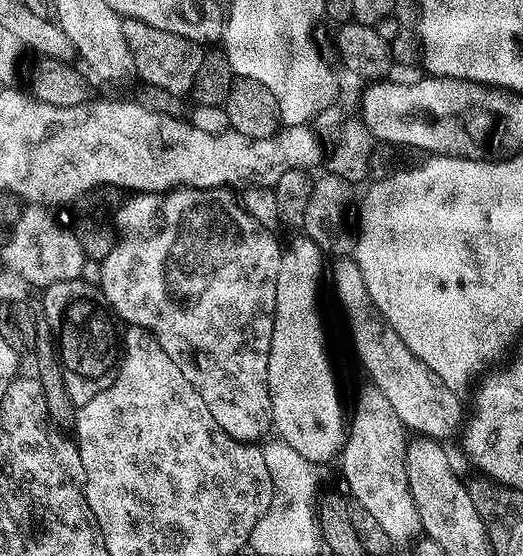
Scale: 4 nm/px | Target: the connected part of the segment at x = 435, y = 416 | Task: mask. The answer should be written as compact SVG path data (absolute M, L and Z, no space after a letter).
M336 257L332 263L332 291L344 310L344 319L348 322L348 335L352 338L352 347L364 366L367 378L383 395L390 400L398 421L402 421L409 432L425 435L431 439L448 441L456 431L456 426L466 419L464 407L455 390L444 386L435 373L427 367L390 329L388 322L382 318L362 281L362 269L358 269L355 258Z

